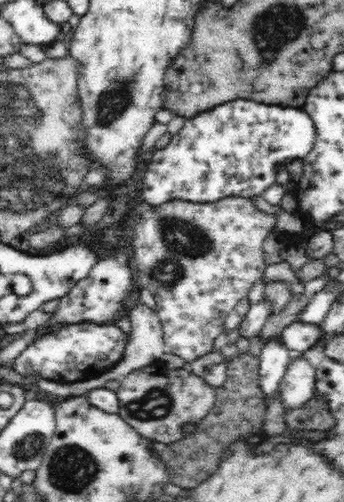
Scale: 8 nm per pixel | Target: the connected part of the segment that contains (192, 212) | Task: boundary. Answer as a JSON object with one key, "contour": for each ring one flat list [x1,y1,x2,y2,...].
{"contour":[[225,197,221,200,209,203,193,203,175,199,157,207,149,207,141,214,137,225,133,226,133,241,131,242,133,258,137,261,137,268,135,268,137,284,139,288,146,288,149,290,155,299,155,313,160,318,164,331,165,345,168,347,169,353,176,354,188,364,214,350,214,341,220,334,223,334,223,324,225,324,225,318,227,318,229,312,234,310,239,300,243,300,243,298,247,297,249,290,251,290,255,282,262,280,265,267,268,265,264,259,262,244,273,227,274,216,260,211,253,205,250,198,247,199,243,197]]}

